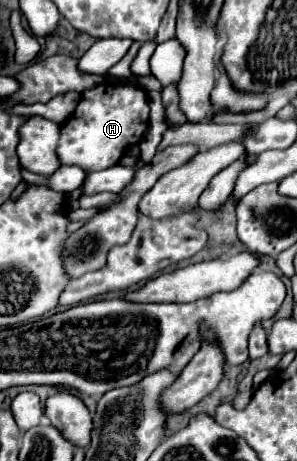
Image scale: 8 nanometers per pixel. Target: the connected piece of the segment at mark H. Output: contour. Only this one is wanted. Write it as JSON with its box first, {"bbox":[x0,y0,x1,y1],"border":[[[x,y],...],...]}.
{"bbox":[58,82,148,172],"border":[[[104,82],[82,92],[74,114],[62,124],[58,158],[62,164],[76,164],[84,172],[96,172],[118,164],[130,146],[140,144],[148,128],[148,94],[130,82]]]}

